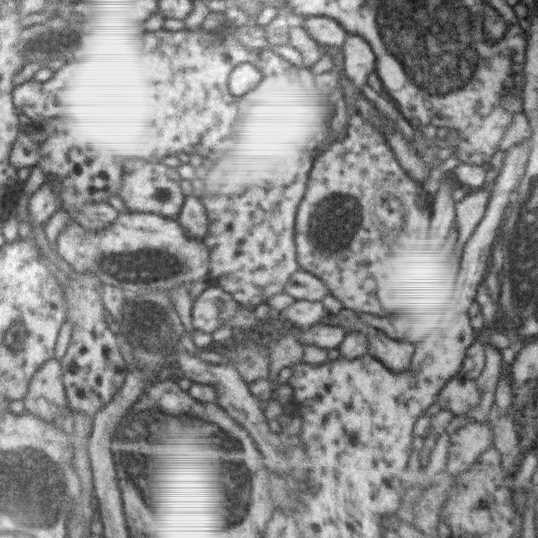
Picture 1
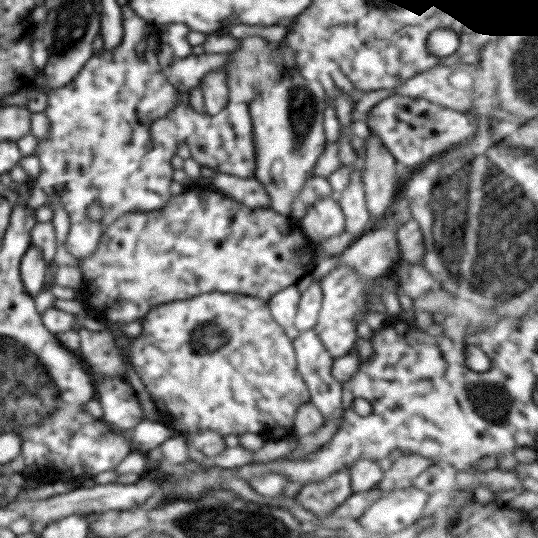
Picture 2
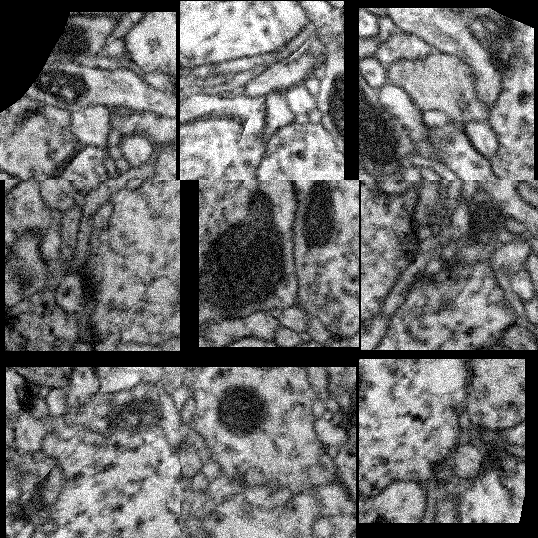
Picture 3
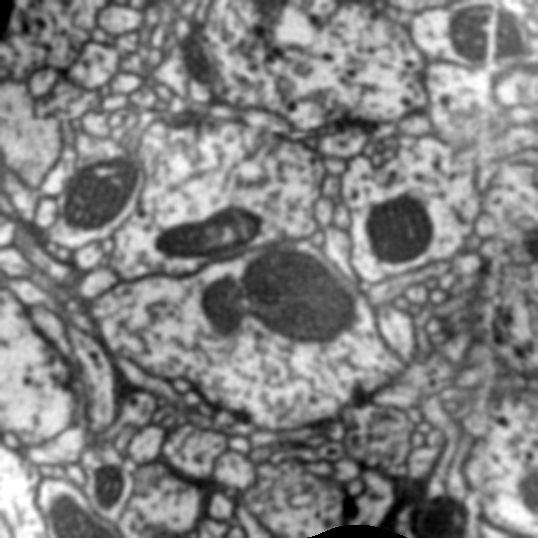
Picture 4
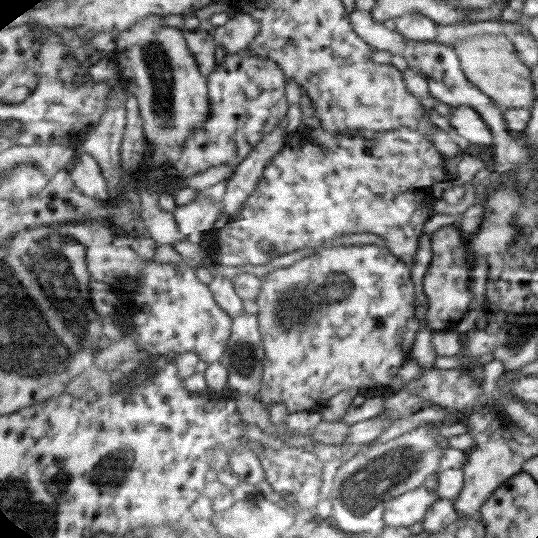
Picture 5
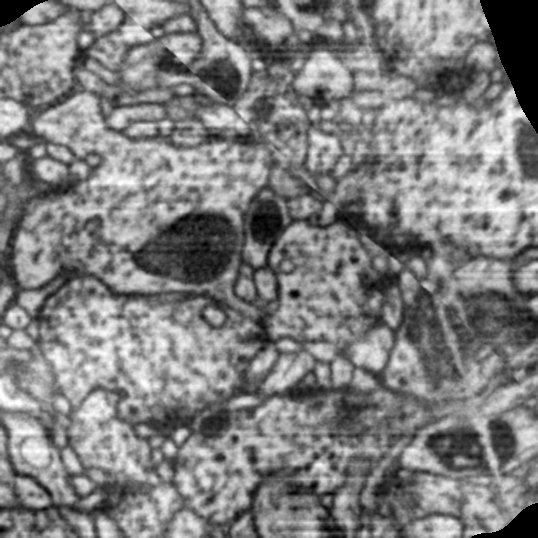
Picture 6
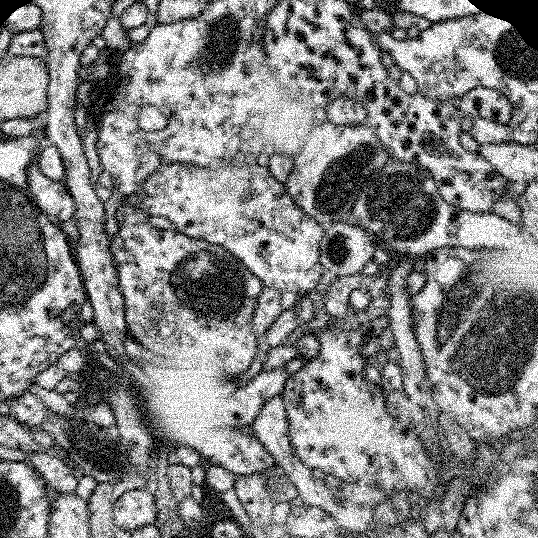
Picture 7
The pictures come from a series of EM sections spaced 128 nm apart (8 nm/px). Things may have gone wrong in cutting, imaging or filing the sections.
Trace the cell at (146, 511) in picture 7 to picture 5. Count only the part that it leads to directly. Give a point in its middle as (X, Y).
(406, 510)

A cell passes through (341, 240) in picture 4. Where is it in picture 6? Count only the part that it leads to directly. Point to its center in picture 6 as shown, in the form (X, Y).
(269, 214)

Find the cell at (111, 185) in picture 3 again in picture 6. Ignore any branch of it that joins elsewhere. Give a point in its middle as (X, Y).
(119, 119)

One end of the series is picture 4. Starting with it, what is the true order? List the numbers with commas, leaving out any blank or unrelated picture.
4, 3, 6, 5, 2, 1, 7

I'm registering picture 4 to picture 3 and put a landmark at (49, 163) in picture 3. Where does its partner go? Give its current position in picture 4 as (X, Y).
(184, 483)

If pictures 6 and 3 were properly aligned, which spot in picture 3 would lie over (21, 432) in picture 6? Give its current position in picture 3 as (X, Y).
(422, 122)

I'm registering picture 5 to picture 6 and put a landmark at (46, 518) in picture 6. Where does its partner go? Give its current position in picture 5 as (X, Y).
(397, 1)

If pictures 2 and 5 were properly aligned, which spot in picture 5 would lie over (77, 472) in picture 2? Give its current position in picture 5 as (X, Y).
(510, 344)

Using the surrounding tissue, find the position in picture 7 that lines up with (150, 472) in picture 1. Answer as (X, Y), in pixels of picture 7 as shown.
(514, 294)

